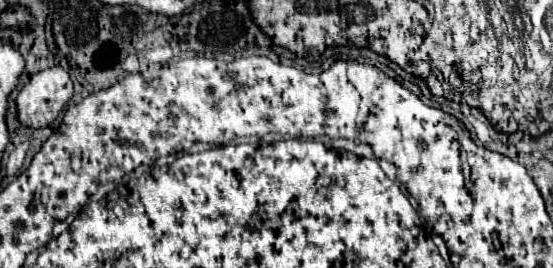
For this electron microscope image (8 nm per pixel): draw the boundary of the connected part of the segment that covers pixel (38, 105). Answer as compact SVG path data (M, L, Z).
M63 67L35 73L17 95L17 117L27 127L47 127L73 97L73 83Z

